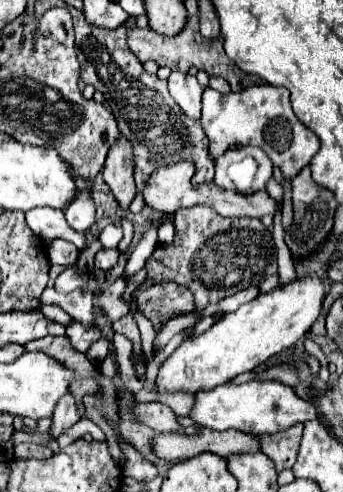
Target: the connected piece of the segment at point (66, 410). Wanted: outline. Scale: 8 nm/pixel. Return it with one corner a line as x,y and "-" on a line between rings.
66,395
58,401
52,417
52,427
50,427
50,441
58,441
58,437
68,431
76,421
80,421
76,403
72,395

